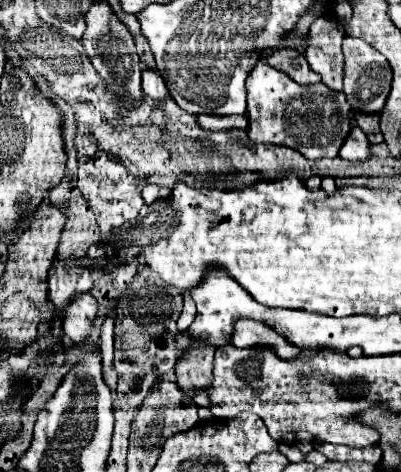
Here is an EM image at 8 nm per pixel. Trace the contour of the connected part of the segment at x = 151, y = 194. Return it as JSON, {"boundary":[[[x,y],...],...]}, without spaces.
{"boundary":[[[148,184],[148,186],[144,186],[144,190],[142,190],[142,198],[144,198],[146,204],[152,204],[152,202],[156,202],[158,198],[164,198],[164,196],[168,196],[168,194],[170,194],[168,188],[162,188],[162,186],[156,186],[156,184]]]}

